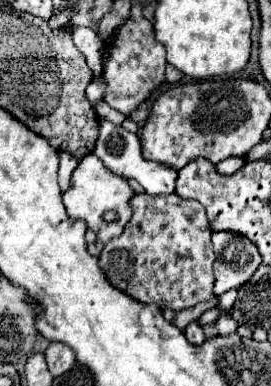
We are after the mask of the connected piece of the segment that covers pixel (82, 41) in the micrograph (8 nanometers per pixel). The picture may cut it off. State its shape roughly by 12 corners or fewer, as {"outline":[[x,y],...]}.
{"outline":[[73,26],[73,42],[99,78],[103,40],[89,26]]}

